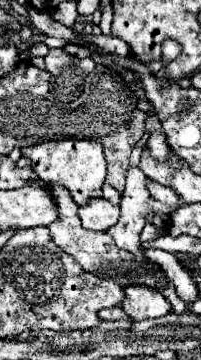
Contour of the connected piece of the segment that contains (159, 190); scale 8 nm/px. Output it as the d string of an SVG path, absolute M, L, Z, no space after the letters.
M149 181L147 189L149 189L153 199L157 199L157 201L161 201L165 205L177 205L179 203L177 193L173 193L173 189L169 189L169 187L165 187L165 185L157 183L157 181Z

